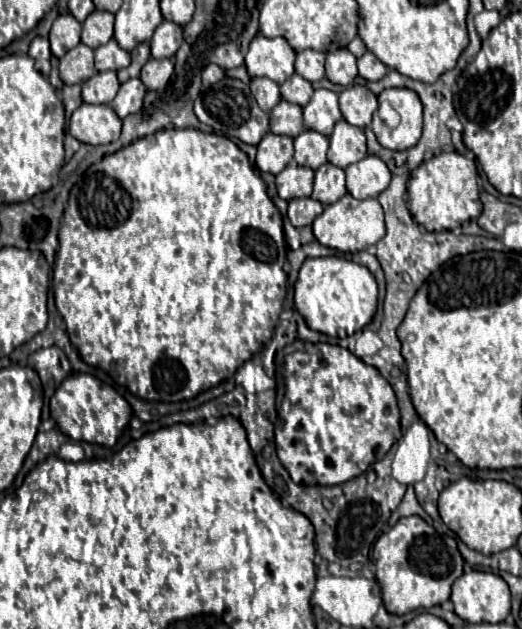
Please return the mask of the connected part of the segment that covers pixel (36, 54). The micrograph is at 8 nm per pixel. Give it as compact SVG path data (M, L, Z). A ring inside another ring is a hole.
M35 37L31 41L31 47L29 47L29 57L35 59L35 65L37 69L41 71L43 77L49 77L49 59L51 59L51 49L49 49L49 41L45 37Z

